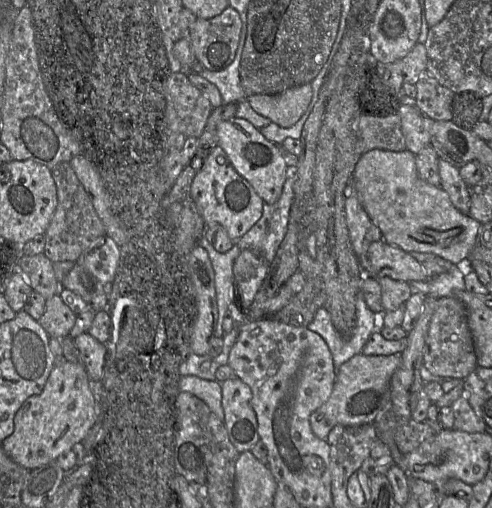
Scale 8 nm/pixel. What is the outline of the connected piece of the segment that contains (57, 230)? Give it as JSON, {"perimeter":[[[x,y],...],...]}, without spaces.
{"perimeter":[[[70,163],[58,164],[51,168],[51,173],[57,188],[57,208],[44,234],[44,254],[53,263],[76,263],[93,240],[106,236],[106,230],[94,209],[91,197],[78,180]]]}

